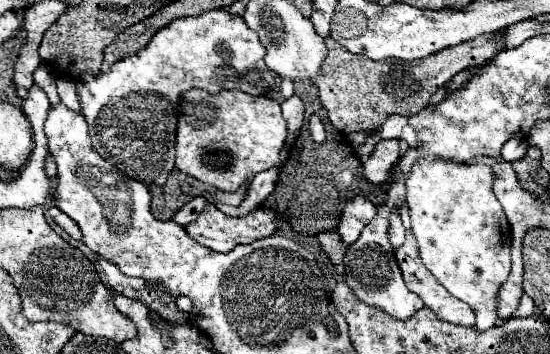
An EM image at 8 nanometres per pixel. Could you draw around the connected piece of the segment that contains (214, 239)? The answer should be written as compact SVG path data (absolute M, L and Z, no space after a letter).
M206 205L204 211L198 215L198 219L192 221L190 225L186 225L186 231L200 245L210 247L212 251L218 251L218 253L228 253L238 243L252 243L262 237L270 237L276 231L276 215L270 209L258 207L256 211L248 213L246 217L228 217L218 207Z

